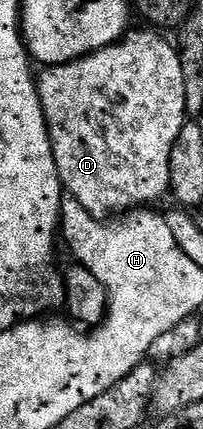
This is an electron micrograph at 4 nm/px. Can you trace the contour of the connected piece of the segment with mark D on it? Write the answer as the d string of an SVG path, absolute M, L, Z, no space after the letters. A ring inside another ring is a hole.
M153 29L145 31L130 30L124 39L118 43L113 43L102 51L96 51L90 55L85 55L81 59L76 59L70 63L64 63L58 67L50 67L40 72L37 79L37 92L43 105L43 113L47 121L49 130L49 140L53 146L53 156L55 165L59 169L62 188L72 198L87 209L87 213L98 217L117 217L130 209L141 209L146 205L153 205L156 199L161 199L170 190L169 178L171 177L171 149L179 137L179 133L187 122L187 112L185 110L185 82L183 81L183 65L177 52L176 46L164 39L164 34Z

